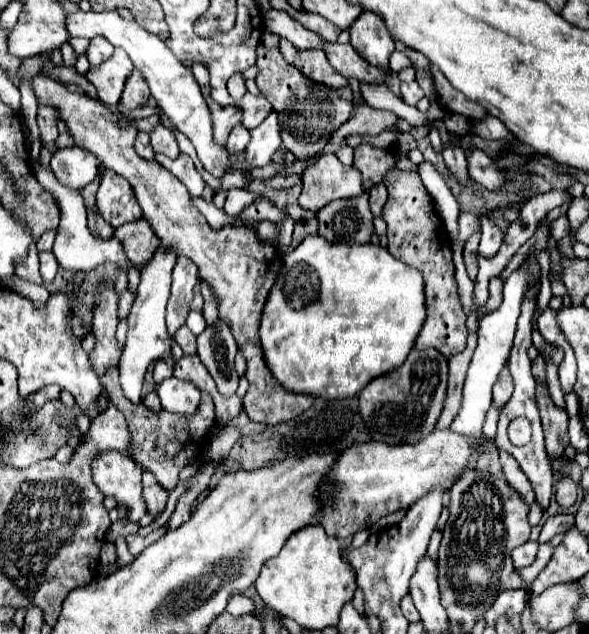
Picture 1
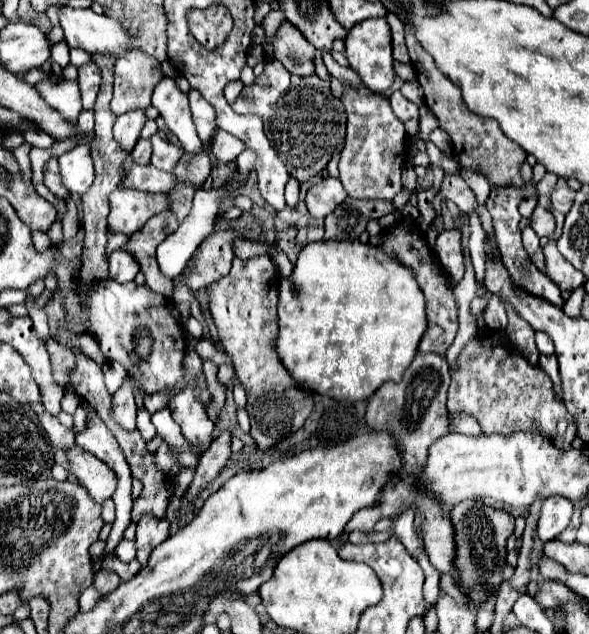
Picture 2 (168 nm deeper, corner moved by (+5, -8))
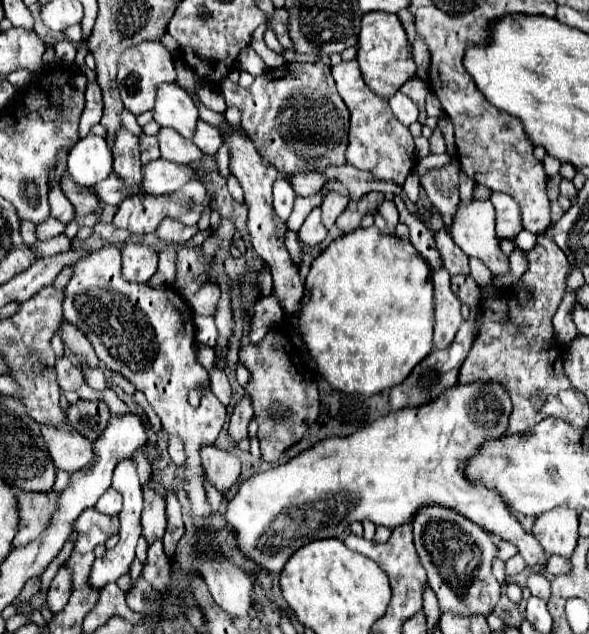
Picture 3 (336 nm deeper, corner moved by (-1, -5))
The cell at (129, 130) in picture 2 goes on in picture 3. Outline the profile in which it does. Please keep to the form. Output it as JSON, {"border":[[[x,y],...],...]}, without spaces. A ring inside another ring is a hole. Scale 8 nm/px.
{"border":[[[125,126],[117,132],[117,138],[115,138],[113,170],[127,184],[141,184],[143,168],[141,168],[141,160],[139,160],[139,138]]]}

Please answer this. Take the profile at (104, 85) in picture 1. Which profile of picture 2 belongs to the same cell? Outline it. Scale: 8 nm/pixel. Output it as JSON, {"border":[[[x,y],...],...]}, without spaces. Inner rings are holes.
{"border":[[[131,51],[119,57],[111,99],[113,113],[123,115],[131,109],[147,109],[151,105],[151,93],[163,77],[161,63],[143,51]]]}

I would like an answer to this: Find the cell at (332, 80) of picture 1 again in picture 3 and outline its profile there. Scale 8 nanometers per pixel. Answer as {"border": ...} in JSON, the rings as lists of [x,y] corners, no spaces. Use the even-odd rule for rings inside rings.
{"border":[[[275,10],[275,14],[273,14],[273,18],[269,20],[269,26],[273,28],[273,32],[275,32],[275,36],[277,36],[277,40],[281,42],[281,46],[285,48],[285,50],[293,50],[293,40],[291,40],[291,36],[289,36],[289,14],[287,14],[287,10]]]}

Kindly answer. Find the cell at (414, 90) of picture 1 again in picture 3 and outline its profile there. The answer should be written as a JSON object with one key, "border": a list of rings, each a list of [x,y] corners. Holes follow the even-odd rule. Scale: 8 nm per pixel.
{"border":[[[395,92],[395,94],[389,98],[389,106],[391,106],[395,118],[397,118],[401,124],[405,124],[405,126],[413,124],[413,122],[419,118],[419,108],[417,108],[417,104],[415,104],[409,96],[405,96],[403,92]]]}

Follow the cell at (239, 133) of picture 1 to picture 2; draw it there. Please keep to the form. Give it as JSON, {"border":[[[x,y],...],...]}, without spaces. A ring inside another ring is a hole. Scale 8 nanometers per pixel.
{"border":[[[227,131],[215,133],[215,141],[211,141],[211,155],[217,157],[223,163],[229,163],[237,159],[237,155],[245,149],[245,143],[239,141],[237,137],[229,135]]]}

